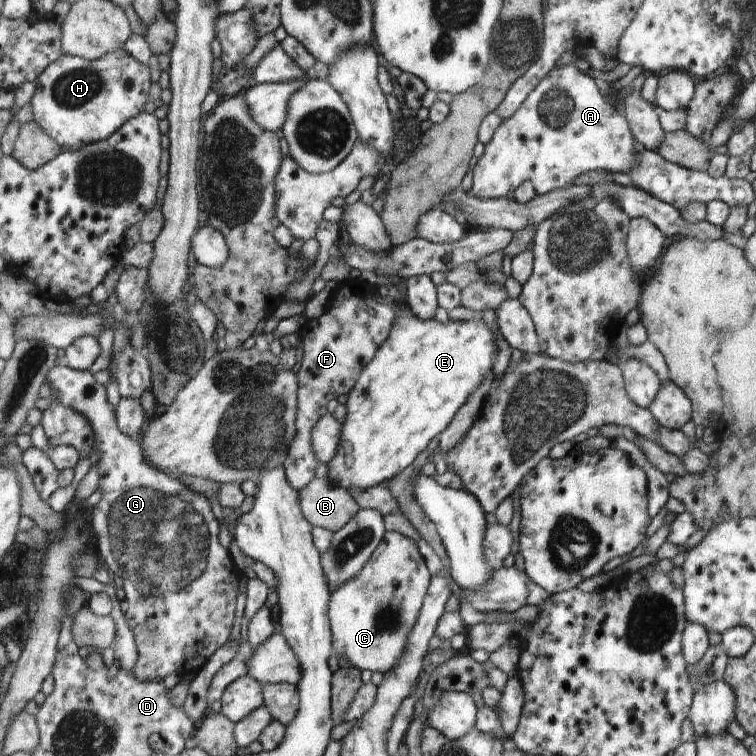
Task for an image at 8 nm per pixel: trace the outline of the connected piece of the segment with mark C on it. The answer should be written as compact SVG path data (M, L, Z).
M386 531L376 550L364 564L360 574L348 582L344 582L334 591L330 600L330 620L333 623L334 652L346 658L353 667L370 672L392 672L400 662L408 646L408 636L414 624L420 618L421 607L428 597L429 587L432 585L432 573L421 555L417 542L410 540L401 532Z

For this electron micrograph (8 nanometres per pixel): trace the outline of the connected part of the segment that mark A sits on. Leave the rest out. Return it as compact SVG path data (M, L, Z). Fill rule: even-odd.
M570 63L564 65L561 68L552 68L542 80L539 81L538 86L526 97L526 100L522 102L522 106L501 123L501 126L497 128L496 134L493 136L492 142L485 145L485 150L483 155L478 159L478 164L473 166L474 170L472 172L472 188L471 192L474 196L482 199L496 199L500 197L505 197L508 192L512 192L521 186L521 183L525 183L526 180L532 182L534 190L537 195L548 194L553 190L558 190L558 188L568 188L574 184L574 180L588 172L588 170L606 170L606 172L623 172L630 173L633 168L637 166L638 152L640 151L640 144L638 144L636 138L634 138L633 131L629 127L629 121L623 115L619 107L613 104L609 100L609 97L603 95L596 84L595 79L591 78L588 72L583 71L583 66L581 64Z

